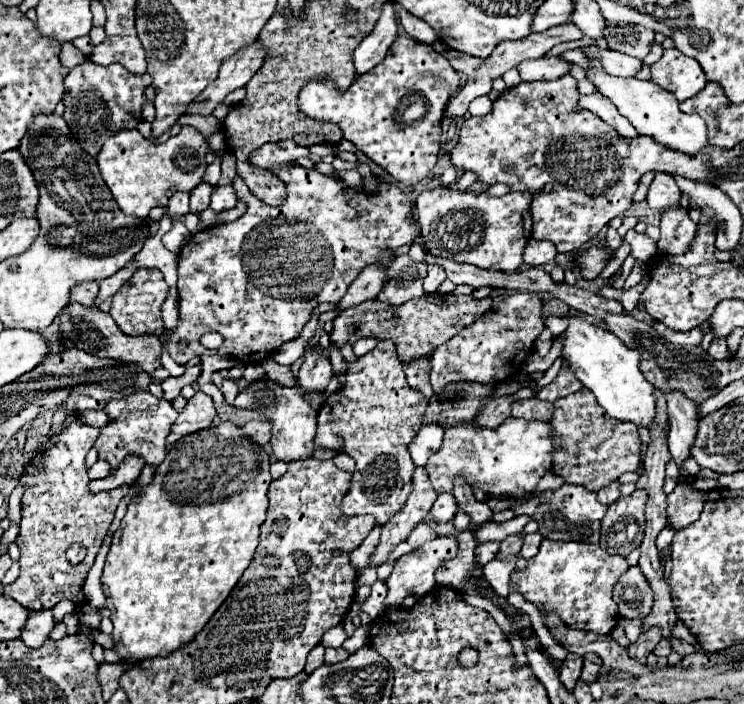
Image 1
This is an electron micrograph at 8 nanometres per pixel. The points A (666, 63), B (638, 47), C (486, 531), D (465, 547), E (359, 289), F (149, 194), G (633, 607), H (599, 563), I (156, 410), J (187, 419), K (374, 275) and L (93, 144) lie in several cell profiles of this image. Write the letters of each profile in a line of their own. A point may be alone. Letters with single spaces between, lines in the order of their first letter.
A
B
C
D
E K
F
G
H
I
J
L

